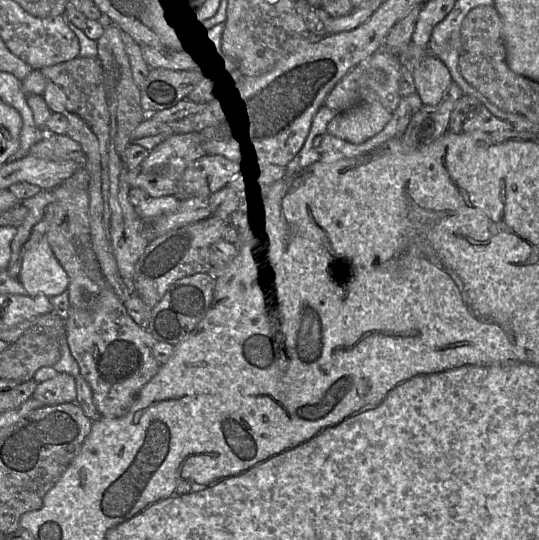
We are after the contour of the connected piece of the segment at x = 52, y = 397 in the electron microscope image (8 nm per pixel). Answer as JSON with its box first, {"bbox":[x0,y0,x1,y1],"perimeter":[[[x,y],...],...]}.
{"bbox":[32,373,75,405],"perimeter":[[[57,373],[55,377],[39,383],[32,397],[45,405],[75,402],[75,378],[68,373]]]}

